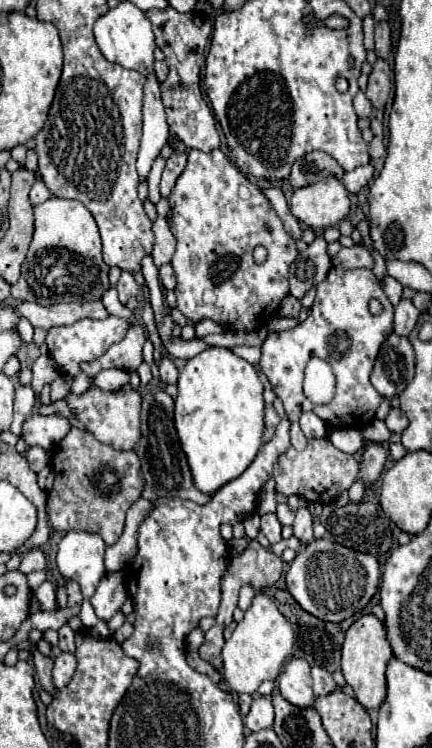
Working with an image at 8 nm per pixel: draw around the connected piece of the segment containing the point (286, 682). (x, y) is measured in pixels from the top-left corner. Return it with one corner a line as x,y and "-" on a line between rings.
303,658
289,660
277,682
281,696
289,704
301,708
313,708
315,694
311,690
311,666

